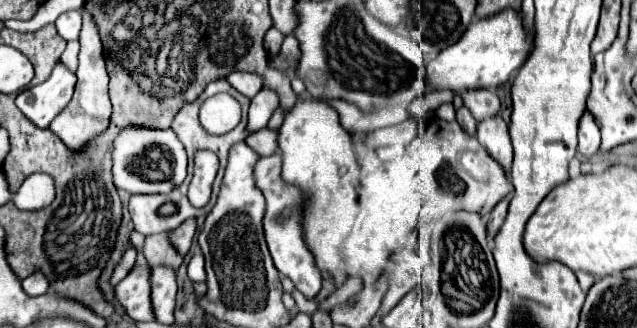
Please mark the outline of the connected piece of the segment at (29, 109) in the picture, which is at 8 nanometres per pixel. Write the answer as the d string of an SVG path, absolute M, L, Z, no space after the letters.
M56 63L52 75L44 83L18 93L16 107L36 127L48 127L50 121L60 113L60 109L68 105L68 97L72 97L74 83L76 83L74 73Z

